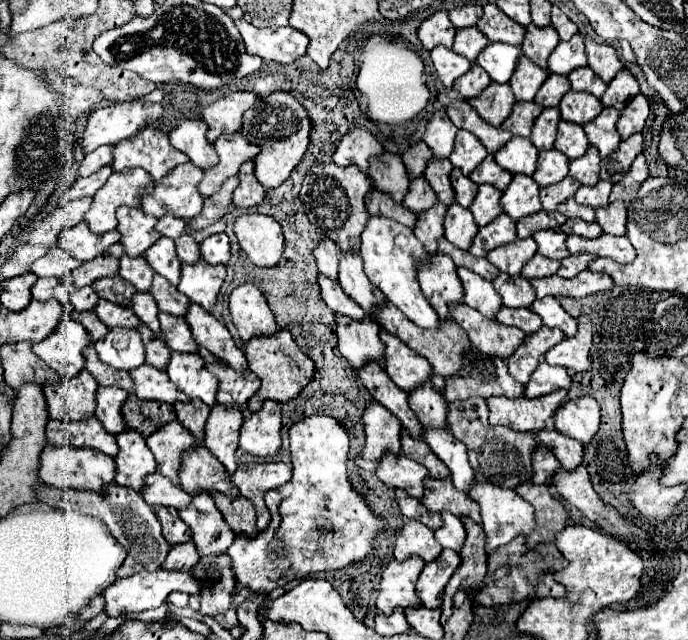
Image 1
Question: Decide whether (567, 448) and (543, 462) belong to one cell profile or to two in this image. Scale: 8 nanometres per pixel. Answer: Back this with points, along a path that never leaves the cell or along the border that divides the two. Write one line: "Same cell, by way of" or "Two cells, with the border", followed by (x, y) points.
Two cells, with the border (541, 444), (548, 447), (548, 449), (550, 449), (550, 451), (554, 453), (556, 459), (560, 461), (560, 463), (562, 464), (562, 468)

